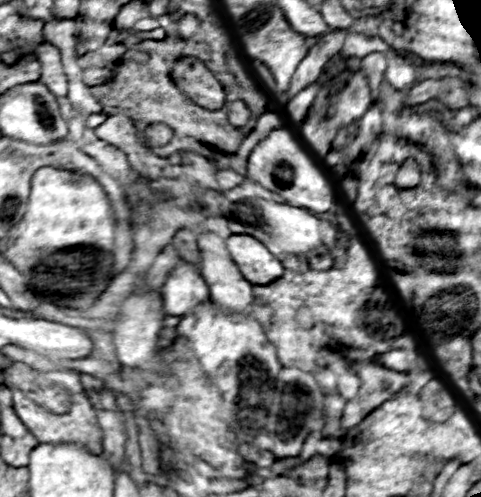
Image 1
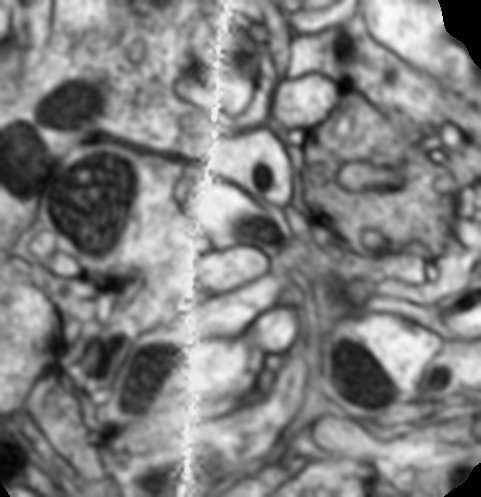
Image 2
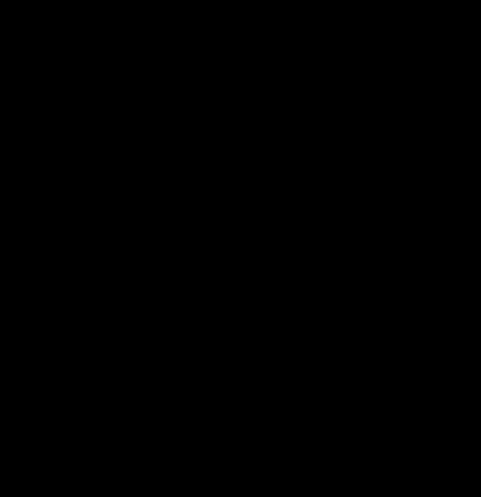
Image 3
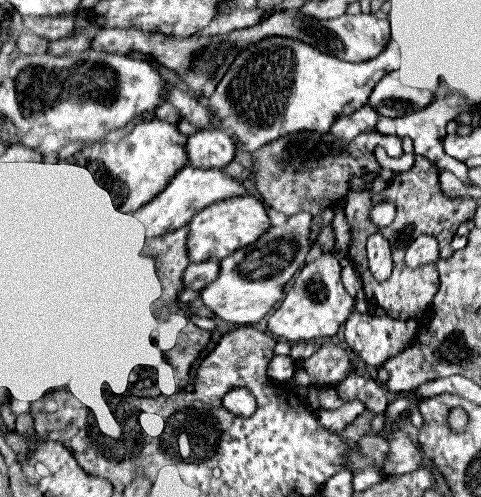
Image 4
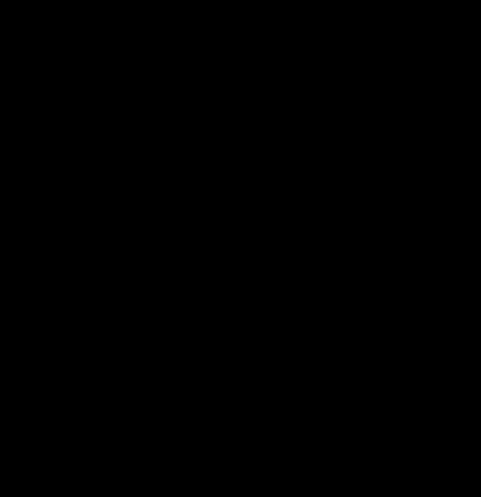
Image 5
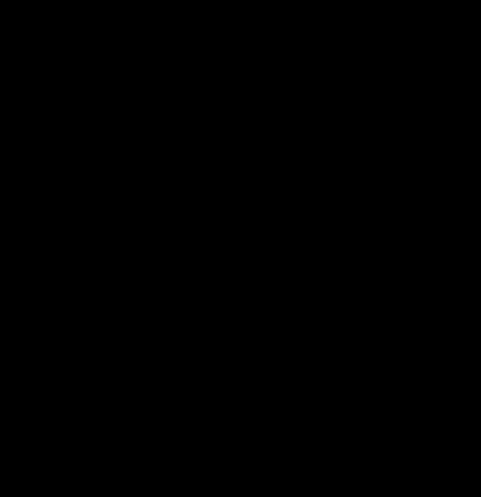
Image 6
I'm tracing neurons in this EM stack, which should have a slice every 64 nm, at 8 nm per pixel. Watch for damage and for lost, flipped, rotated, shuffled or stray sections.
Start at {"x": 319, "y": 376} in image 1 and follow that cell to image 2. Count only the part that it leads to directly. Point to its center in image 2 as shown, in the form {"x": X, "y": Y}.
{"x": 105, "y": 301}

